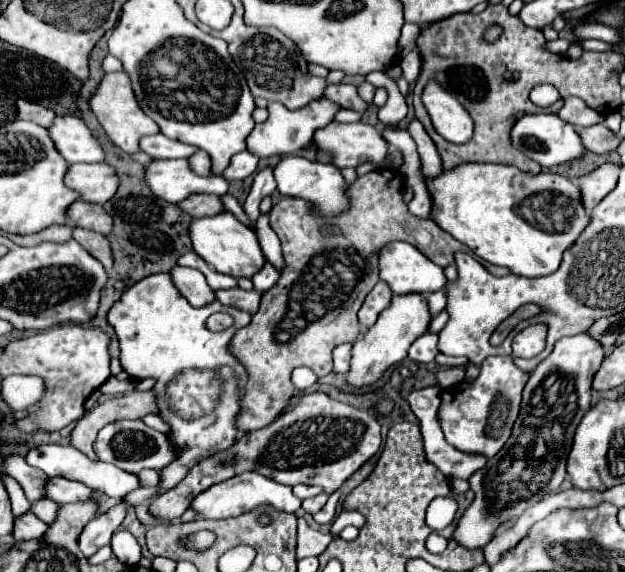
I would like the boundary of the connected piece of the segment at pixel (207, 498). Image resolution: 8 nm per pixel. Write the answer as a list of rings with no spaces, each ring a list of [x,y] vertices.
[[[246,472],[246,474],[234,476],[234,478],[230,478],[230,480],[222,482],[222,484],[214,484],[208,490],[200,492],[192,500],[190,508],[200,518],[206,518],[206,520],[222,520],[222,518],[230,518],[230,516],[240,516],[240,514],[244,514],[248,510],[254,510],[256,506],[262,506],[262,504],[274,504],[274,508],[276,510],[282,510],[282,512],[298,512],[302,500],[292,494],[292,488],[290,486],[278,484],[278,482],[270,480],[270,478],[264,478],[264,476],[254,474],[254,472]]]

